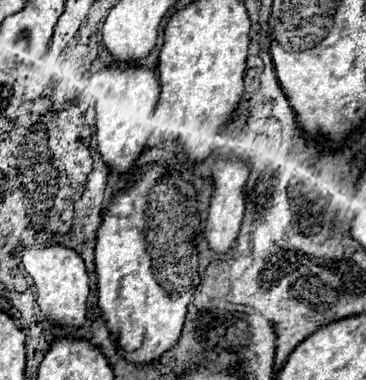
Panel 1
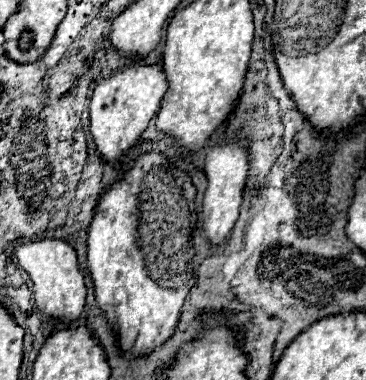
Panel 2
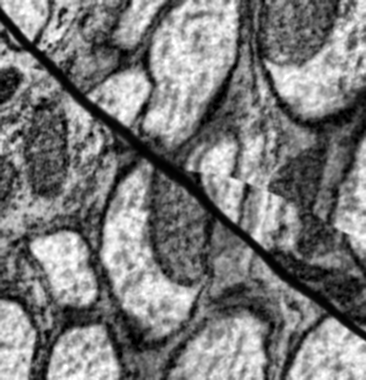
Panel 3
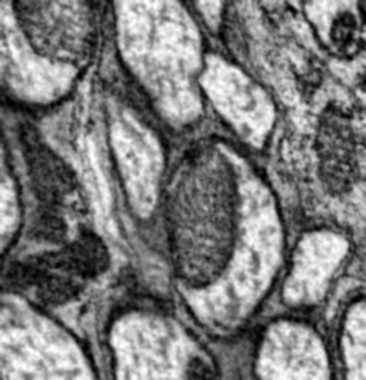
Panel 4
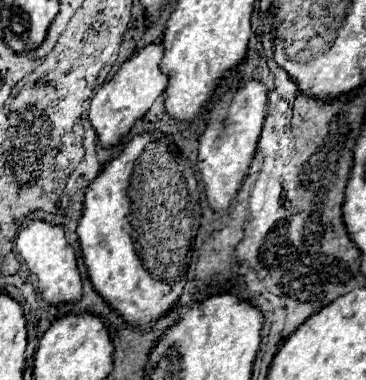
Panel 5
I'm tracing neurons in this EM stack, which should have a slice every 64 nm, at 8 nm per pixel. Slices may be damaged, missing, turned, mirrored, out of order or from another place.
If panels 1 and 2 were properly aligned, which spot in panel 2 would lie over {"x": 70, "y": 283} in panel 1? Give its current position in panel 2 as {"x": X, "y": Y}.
{"x": 66, "y": 281}

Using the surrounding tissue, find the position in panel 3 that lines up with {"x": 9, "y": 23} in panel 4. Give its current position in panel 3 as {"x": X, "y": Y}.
{"x": 342, "y": 28}

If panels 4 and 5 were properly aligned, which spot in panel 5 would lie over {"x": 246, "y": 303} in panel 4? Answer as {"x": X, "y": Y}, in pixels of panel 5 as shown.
{"x": 119, "y": 303}

